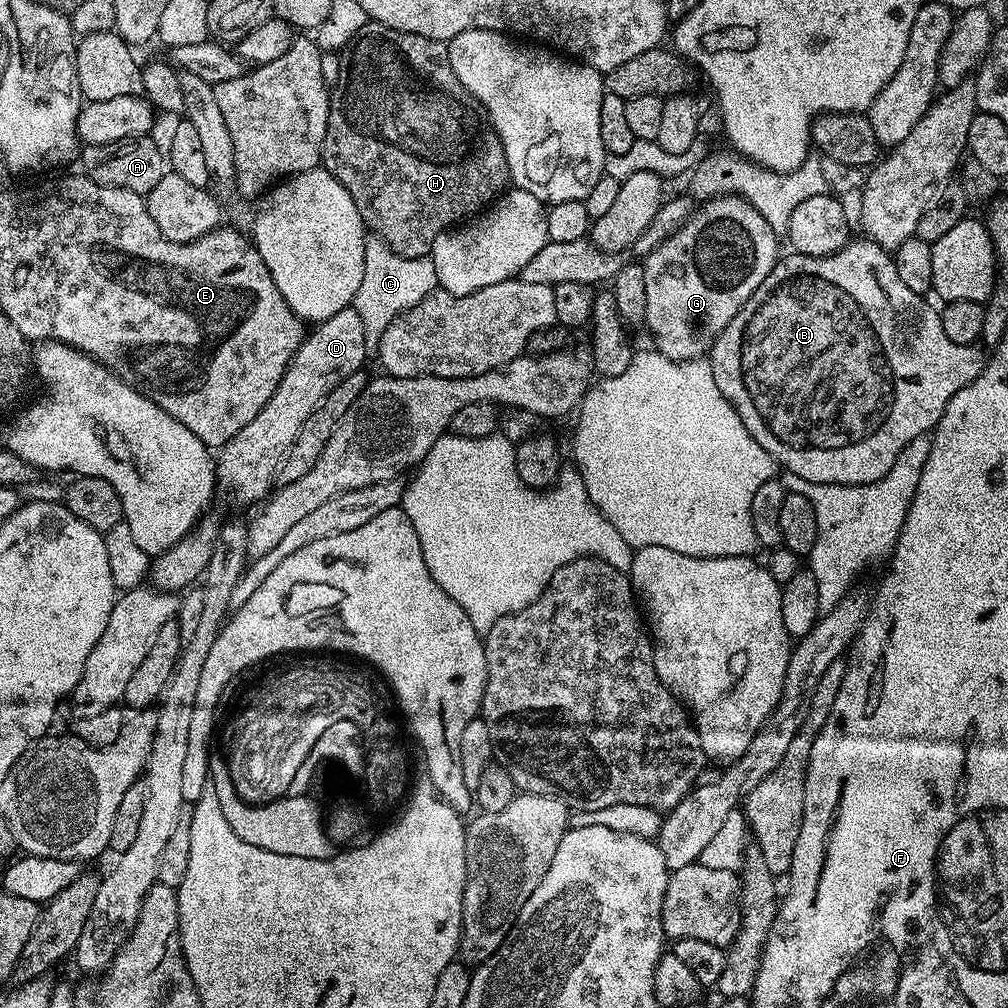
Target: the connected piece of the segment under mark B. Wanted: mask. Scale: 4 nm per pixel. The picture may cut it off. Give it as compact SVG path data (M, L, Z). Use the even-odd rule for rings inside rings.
M867 238L849 239L845 248L839 248L832 256L804 256L800 252L792 252L788 256L781 255L770 270L770 274L750 294L750 298L738 310L738 314L722 330L720 337L712 343L710 363L714 382L718 390L734 406L738 418L742 418L742 426L750 430L754 442L762 446L776 461L784 472L798 474L798 478L806 478L806 482L822 482L823 484L869 484L878 482L894 466L898 454L918 434L929 434L942 418L950 398L962 390L962 386L972 384L978 374L982 374L986 363L986 352L976 344L952 344L950 338L944 336L939 311L927 304L925 297L919 292L910 290L898 275L893 253L889 249L878 246Z

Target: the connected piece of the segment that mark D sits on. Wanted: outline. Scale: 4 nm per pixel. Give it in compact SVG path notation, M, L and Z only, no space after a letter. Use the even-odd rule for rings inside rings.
M355 307L338 310L334 318L326 318L313 328L316 329L313 332L311 329L298 346L296 357L288 364L282 382L258 418L254 418L250 426L242 426L242 430L238 430L238 434L234 434L234 438L219 449L216 460L219 487L232 492L233 498L240 504L263 501L273 491L284 456L294 446L298 430L302 430L306 418L318 410L326 394L330 394L342 378L350 378L350 374L365 367L364 356L369 355L366 330L362 328L362 318L358 318Z

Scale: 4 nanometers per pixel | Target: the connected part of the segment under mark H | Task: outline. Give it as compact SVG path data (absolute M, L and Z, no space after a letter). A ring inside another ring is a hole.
M369 22L369 23L368 23L368 24L367 24L367 25L366 25L366 26L362 26L362 30L358 30L358 34L354 34L354 38L353 38L353 39L352 39L352 40L351 40L351 42L350 42L350 43L349 43L349 44L348 44L348 45L347 45L347 46L346 46L346 47L345 47L345 48L344 48L344 49L342 49L342 51L341 51L341 52L340 52L340 53L339 53L339 56L338 56L338 59L340 59L340 69L338 69L338 70L337 70L337 72L336 72L336 84L335 84L335 80L334 80L334 87L333 87L333 88L332 88L332 89L331 89L331 92L330 92L330 99L329 99L329 101L328 101L328 125L327 125L327 126L326 126L326 138L325 138L325 139L324 139L324 154L323 154L323 157L322 157L322 166L323 166L323 168L324 168L324 169L326 169L326 171L327 171L327 172L329 172L329 173L330 173L330 174L334 174L334 178L338 178L338 182L342 182L342 186L346 186L346 194L350 194L350 198L354 198L354 206L358 206L358 214L359 214L359 215L360 215L360 216L361 216L361 218L363 218L363 219L364 219L364 227L365 227L365 229L367 229L367 231L368 231L368 232L369 232L369 233L372 233L372 234L375 234L375 235L377 235L377 236L379 236L379 237L380 237L380 239L381 239L381 240L384 240L384 241L385 241L385 242L386 242L386 243L388 243L388 245L389 245L389 246L390 246L390 247L391 247L391 248L393 248L393 249L394 249L394 250L395 250L395 251L396 251L396 252L397 252L397 253L398 253L398 254L402 254L402 255L403 255L403 256L405 256L405 257L406 257L406 258L418 258L418 257L419 257L419 256L428 256L428 255L429 255L429 253L431 253L431 251L432 251L432 247L433 247L433 246L434 246L434 238L438 238L438 234L442 234L442 233L443 233L443 232L447 232L447 231L449 231L449 229L451 229L451 228L452 228L452 227L453 227L453 226L456 226L456 225L459 225L459 224L460 224L460 223L461 223L461 222L464 222L464 221L467 221L467 220L468 220L468 219L469 219L469 218L472 218L472 217L475 217L475 216L476 216L476 215L477 215L477 214L479 214L479 213L481 213L481 212L483 212L483 211L485 211L485 209L487 209L487 208L488 208L488 207L489 207L489 205L491 205L491 204L492 204L492 203L493 203L493 201L495 201L495 200L496 200L496 199L497 199L497 197L499 197L499 196L500 196L500 195L501 195L501 193L503 193L503 192L504 192L504 191L505 191L505 189L507 189L507 188L508 188L508 187L509 187L509 184L508 184L508 156L509 156L509 153L508 153L508 152L507 152L507 151L506 151L506 150L505 150L505 148L504 148L504 147L503 147L503 146L502 146L502 142L501 142L501 141L500 141L500 139L499 139L499 138L498 138L498 134L497 134L497 133L496 133L496 131L494 131L494 129L492 129L492 126L491 126L491 123L490 123L490 121L489 121L489 119L488 119L488 117L487 117L487 115L486 115L486 113L485 113L485 111L484 111L484 109L483 109L483 108L481 108L481 107L480 107L480 103L478 103L478 101L476 101L476 99L475 99L475 98L474 98L474 97L472 97L472 95L471 95L471 94L469 94L469 92L468 92L468 91L467 91L467 90L465 90L465 89L464 89L464 87L463 87L463 86L462 86L462 82L458 82L458 78L457 78L457 77L456 77L456 75L455 75L455 74L454 74L454 66L450 66L450 58L449 58L449 57L448 57L448 46L447 46L447 43L445 43L445 41L443 41L443 40L435 40L435 39L434 39L434 38L426 38L426 37L425 37L425 36L423 36L423 35L422 35L422 34L410 34L410 33L409 33L409 32L403 32L403 31L402 31L402 30L394 30L394 29L393 29L393 28L391 28L391 27L390 27L390 26L386 26L386 25L385 25L385 24L378 24L378 23L375 23L375 22Z

